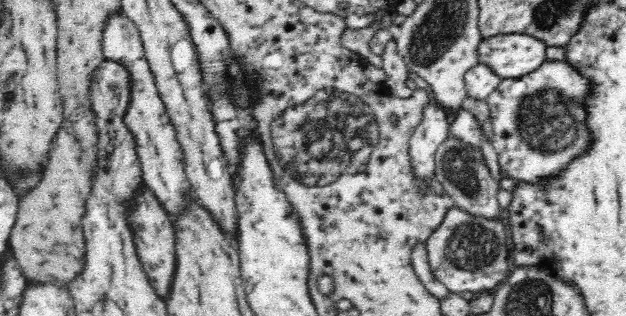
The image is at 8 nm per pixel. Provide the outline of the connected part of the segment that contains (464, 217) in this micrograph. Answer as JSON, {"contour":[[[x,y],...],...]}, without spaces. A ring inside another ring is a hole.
{"contour":[[[451,208],[444,222],[425,242],[426,258],[432,273],[450,292],[493,291],[509,276],[509,236],[501,220],[473,218],[460,208]]]}

